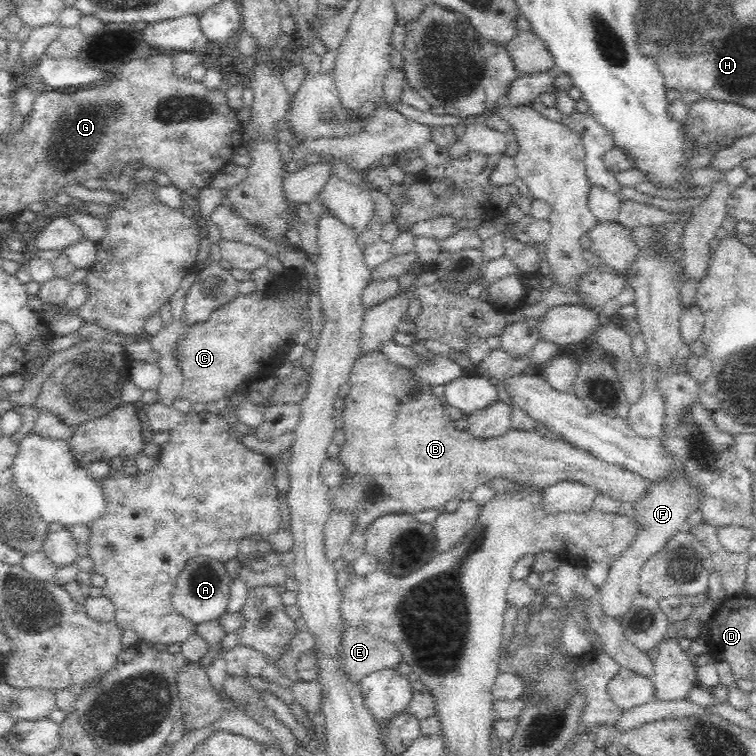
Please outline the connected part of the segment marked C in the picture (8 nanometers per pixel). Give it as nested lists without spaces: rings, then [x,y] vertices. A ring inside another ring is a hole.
[[[289,288],[285,292],[283,301],[276,301],[280,296],[266,296],[264,291],[256,290],[256,294],[242,294],[236,296],[234,300],[218,307],[206,319],[206,322],[196,323],[186,327],[184,336],[180,340],[179,362],[182,369],[183,383],[179,392],[179,398],[188,400],[191,404],[201,402],[208,404],[219,398],[228,398],[237,391],[240,384],[244,384],[252,376],[270,376],[273,372],[280,372],[281,363],[285,360],[286,354],[296,344],[297,333],[304,326],[304,318],[301,315],[301,305],[296,299],[294,288]]]

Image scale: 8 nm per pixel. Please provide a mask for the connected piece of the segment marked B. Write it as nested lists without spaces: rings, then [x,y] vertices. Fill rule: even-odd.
[[[375,351],[362,355],[352,365],[347,383],[350,390],[344,398],[344,408],[338,412],[339,423],[346,438],[339,461],[346,472],[343,472],[340,485],[333,489],[329,501],[331,509],[354,511],[354,530],[362,534],[376,518],[388,513],[412,515],[423,510],[441,512],[449,500],[471,500],[471,494],[477,486],[490,483],[494,478],[508,478],[514,482],[542,487],[552,486],[562,479],[576,479],[594,485],[600,494],[606,494],[622,504],[635,503],[652,486],[651,481],[621,466],[602,462],[569,442],[551,440],[530,429],[515,430],[510,427],[502,436],[488,439],[479,439],[456,429],[455,422],[446,413],[444,399],[434,394],[432,385],[424,386],[422,397],[409,397],[407,390],[416,383],[414,373],[410,368],[394,363],[385,352]]]

